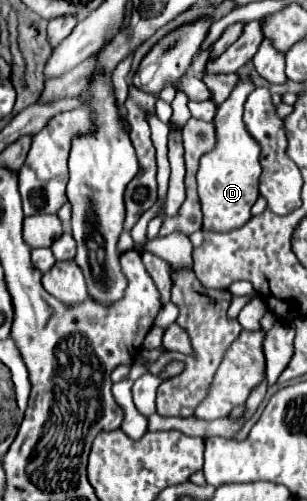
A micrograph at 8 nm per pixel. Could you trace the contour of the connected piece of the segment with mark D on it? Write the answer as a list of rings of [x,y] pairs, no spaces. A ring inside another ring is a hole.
[[[240,73],[238,85],[230,93],[230,97],[218,107],[214,125],[218,133],[218,145],[214,151],[204,153],[200,159],[198,169],[198,195],[202,203],[202,229],[212,231],[230,231],[236,227],[242,227],[250,219],[250,209],[256,203],[258,197],[258,183],[262,175],[260,167],[260,155],[262,147],[260,143],[248,133],[244,124],[244,104],[246,97],[252,93],[254,81],[248,73]]]

